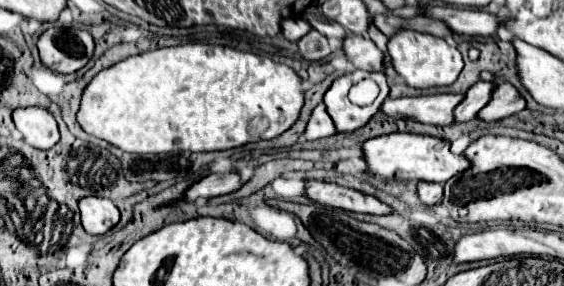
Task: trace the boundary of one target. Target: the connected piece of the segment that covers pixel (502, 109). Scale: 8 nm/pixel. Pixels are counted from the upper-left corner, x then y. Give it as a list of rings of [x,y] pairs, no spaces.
[[[503,81],[495,87],[491,101],[487,103],[487,107],[479,111],[479,117],[485,121],[497,121],[497,119],[515,115],[523,109],[525,109],[525,99],[519,95],[519,91],[511,83]]]

